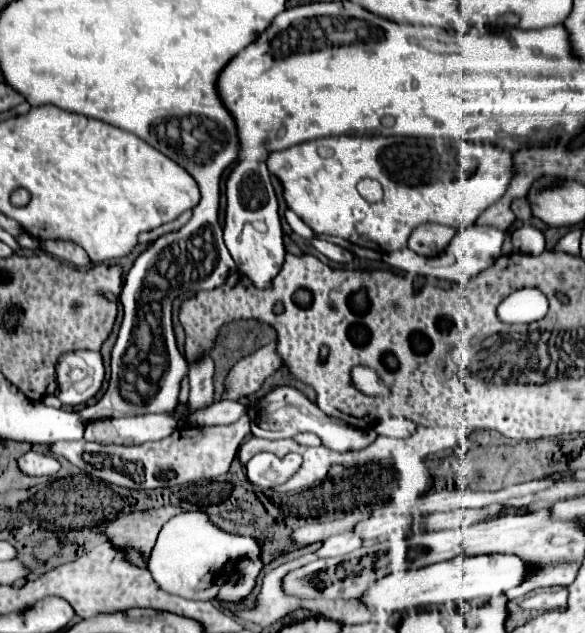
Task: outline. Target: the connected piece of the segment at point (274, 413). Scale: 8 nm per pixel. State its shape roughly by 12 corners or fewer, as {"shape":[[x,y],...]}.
{"shape":[[294,386],[272,388],[248,410],[252,434],[314,432],[336,452],[378,436],[328,418]]}

